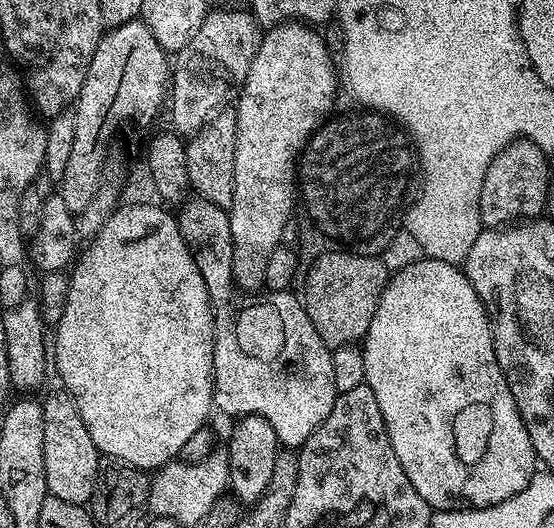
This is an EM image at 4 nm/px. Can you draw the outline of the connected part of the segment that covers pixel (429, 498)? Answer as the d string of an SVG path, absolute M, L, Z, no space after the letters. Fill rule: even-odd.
M425 258L414 265L404 266L403 269L395 271L389 277L382 297L379 298L379 305L376 306L371 325L368 326L366 337L361 341L360 347L364 354L365 384L370 387L372 394L376 394L376 403L380 406L380 414L384 418L384 426L388 430L392 450L396 450L396 458L400 458L400 466L404 466L404 474L408 474L412 486L416 486L416 494L420 494L420 498L424 498L424 502L430 505L431 509L441 510L463 506L487 508L496 502L504 502L512 498L512 494L520 494L520 490L528 486L536 471L532 438L528 438L528 430L512 398L512 390L496 362L494 335L490 332L490 318L486 315L486 307L482 305L481 298L476 294L476 290L461 267L455 266L449 260Z

